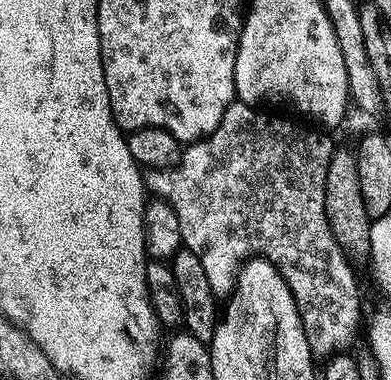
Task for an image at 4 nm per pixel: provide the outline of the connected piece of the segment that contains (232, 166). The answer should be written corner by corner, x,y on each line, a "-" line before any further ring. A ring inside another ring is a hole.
235,99
228,111
224,111
224,119
220,119
216,131
183,148
179,165
172,169
147,169
144,180
155,198
166,201
172,211
176,211
183,246
204,263
204,272
208,274
208,284
215,297
229,298
238,283
240,267
247,261
262,258
272,262
296,299
308,347
315,358
329,359
351,348
349,345
357,339
358,324
362,321
355,266
342,254
324,211
325,179
336,144
330,138
333,136
321,128
297,125
264,110

